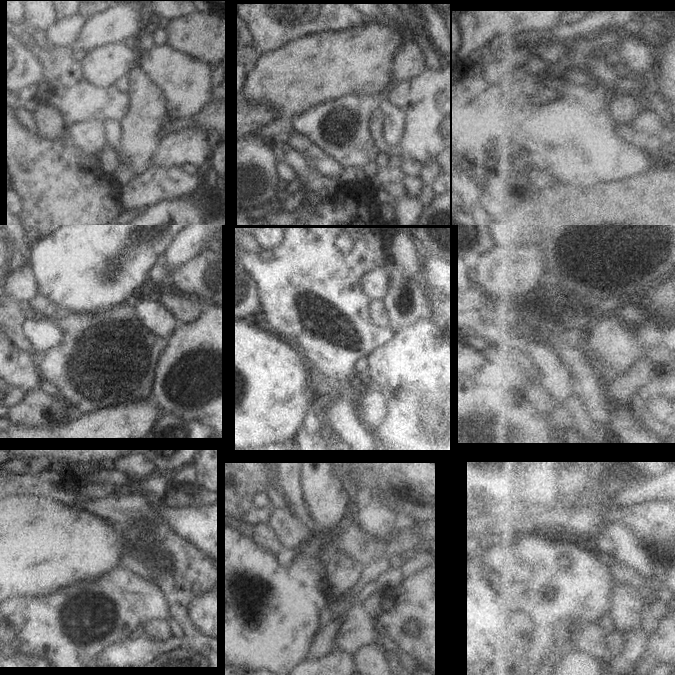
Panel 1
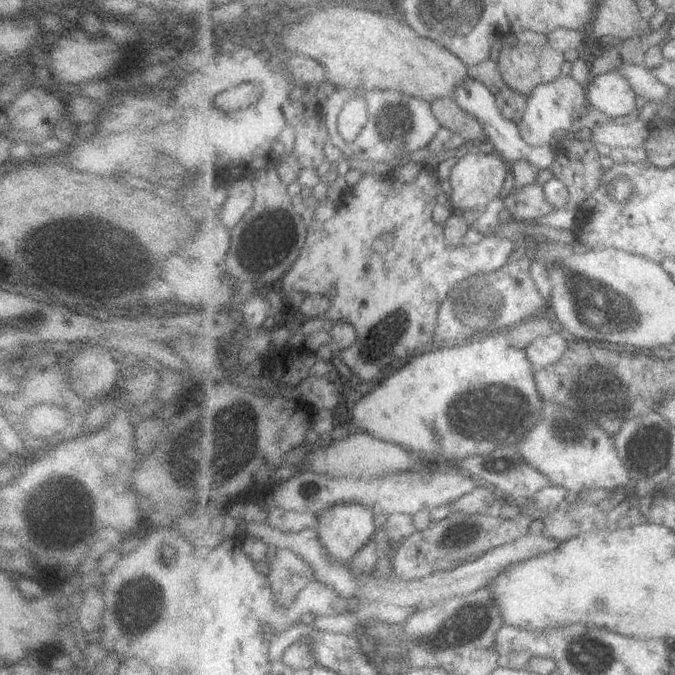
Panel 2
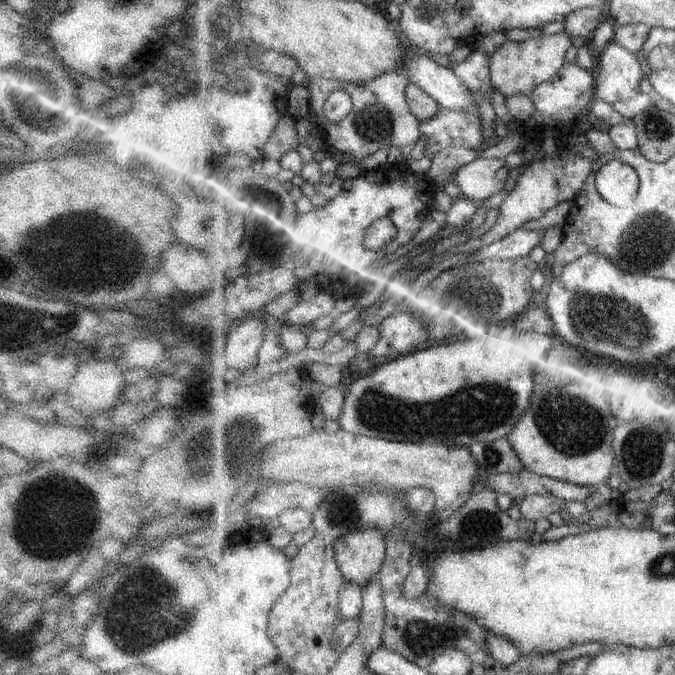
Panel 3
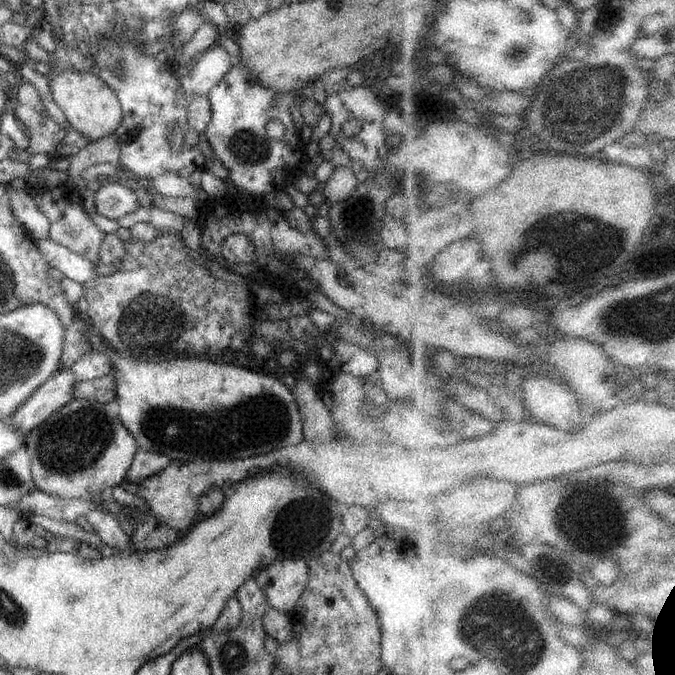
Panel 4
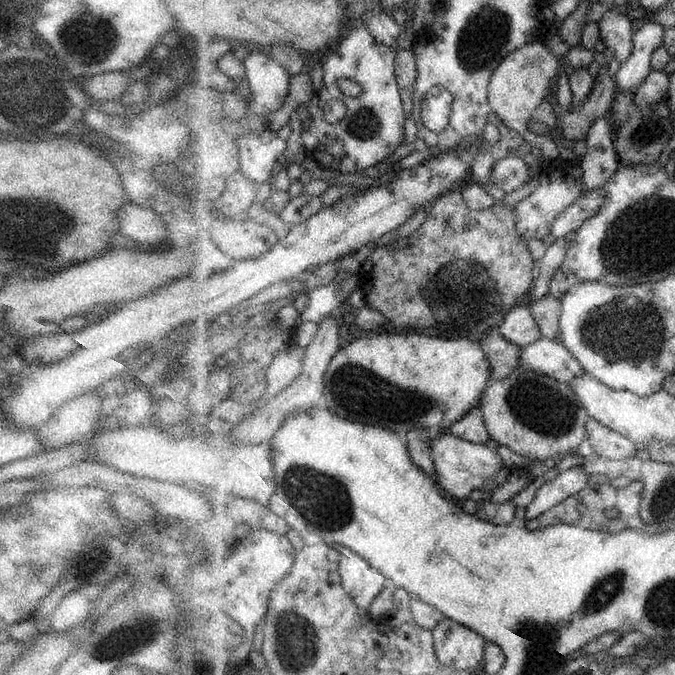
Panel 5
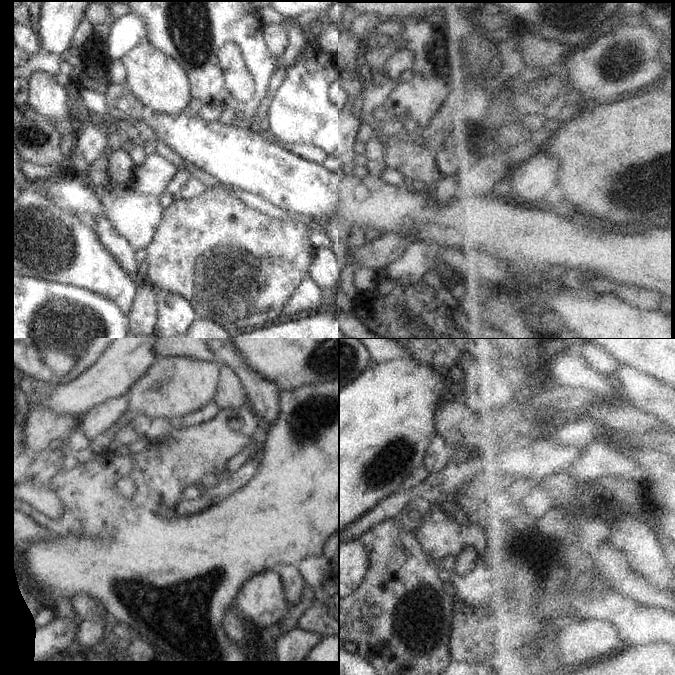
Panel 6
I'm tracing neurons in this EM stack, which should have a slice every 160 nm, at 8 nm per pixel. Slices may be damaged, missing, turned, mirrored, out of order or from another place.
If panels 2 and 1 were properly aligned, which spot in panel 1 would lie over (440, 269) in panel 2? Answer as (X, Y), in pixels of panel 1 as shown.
(270, 253)

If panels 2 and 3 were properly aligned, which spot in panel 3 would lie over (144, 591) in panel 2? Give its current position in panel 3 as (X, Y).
(154, 594)

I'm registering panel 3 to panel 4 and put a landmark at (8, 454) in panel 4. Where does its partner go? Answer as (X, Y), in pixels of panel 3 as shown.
(630, 430)

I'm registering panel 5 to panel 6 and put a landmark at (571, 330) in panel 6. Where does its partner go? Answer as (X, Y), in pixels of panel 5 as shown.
(120, 374)

